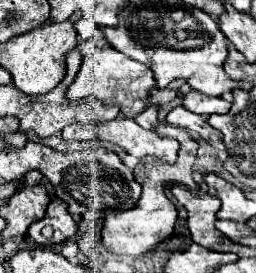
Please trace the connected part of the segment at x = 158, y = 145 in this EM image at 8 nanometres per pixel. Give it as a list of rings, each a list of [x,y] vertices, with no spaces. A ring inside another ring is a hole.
[[[116,117],[114,121],[98,125],[98,137],[120,145],[128,155],[138,159],[146,155],[154,155],[166,163],[176,161],[176,153],[178,153],[176,139],[160,137],[156,131],[148,131],[128,117],[126,119]]]

